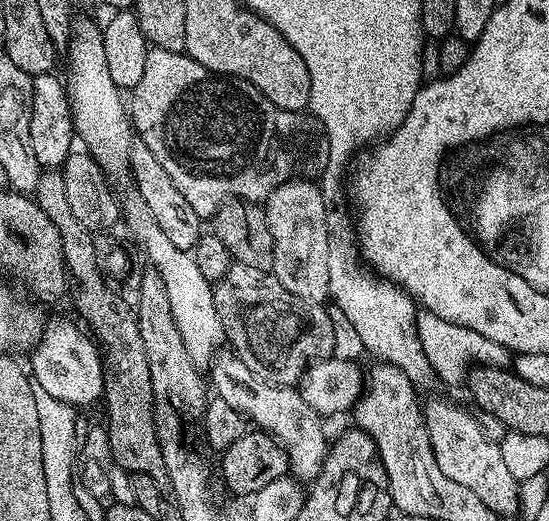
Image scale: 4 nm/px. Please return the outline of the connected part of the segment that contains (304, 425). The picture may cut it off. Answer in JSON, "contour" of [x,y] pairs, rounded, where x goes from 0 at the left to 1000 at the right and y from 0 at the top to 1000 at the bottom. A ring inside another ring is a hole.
{"contour":[[[404,676],[392,685],[379,710],[379,733],[395,762],[415,768],[430,791],[443,795],[468,823],[494,833],[515,856],[528,885],[526,908],[534,916],[552,929],[570,925],[594,881],[597,841],[594,848],[588,804],[568,783],[561,783],[548,747],[483,733],[479,726],[452,714],[452,706],[444,706],[444,699],[424,676]]]}

